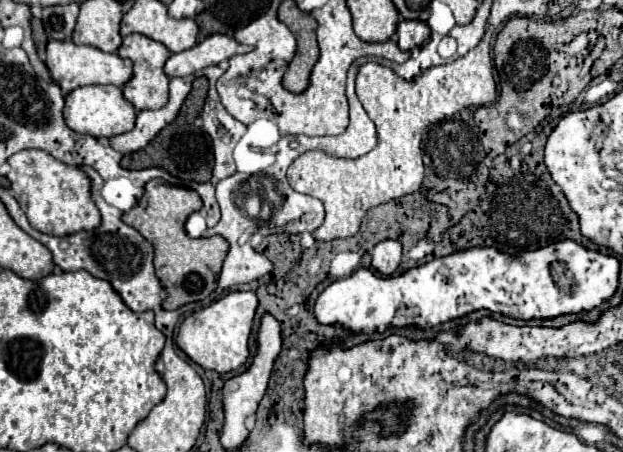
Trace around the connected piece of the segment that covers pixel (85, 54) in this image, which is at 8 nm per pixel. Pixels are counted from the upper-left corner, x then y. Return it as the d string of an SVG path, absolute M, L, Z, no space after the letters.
M50 41L46 47L46 67L52 79L60 85L62 93L84 87L84 85L116 85L124 87L132 79L132 61L122 59L118 53L102 53L88 45L74 45L72 41Z

